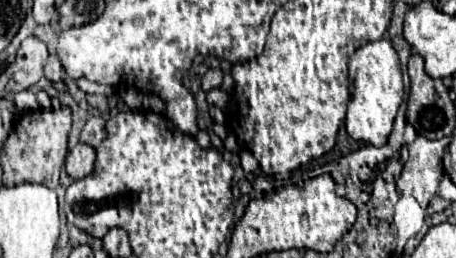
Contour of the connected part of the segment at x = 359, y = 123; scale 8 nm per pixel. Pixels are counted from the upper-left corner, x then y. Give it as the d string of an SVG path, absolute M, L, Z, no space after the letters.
M378 39L356 49L348 59L348 77L350 77L350 101L344 119L348 135L356 141L364 141L376 147L386 145L398 107L406 99L398 55L390 45L390 41Z

